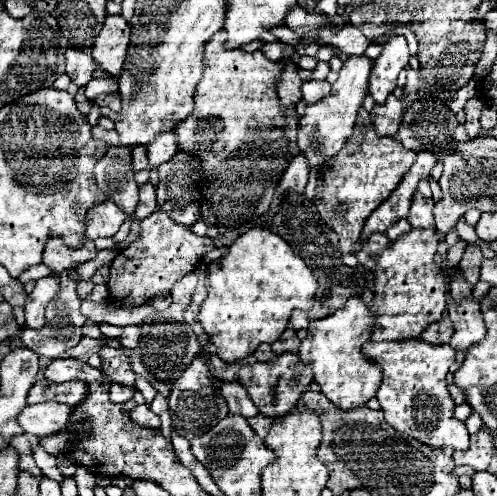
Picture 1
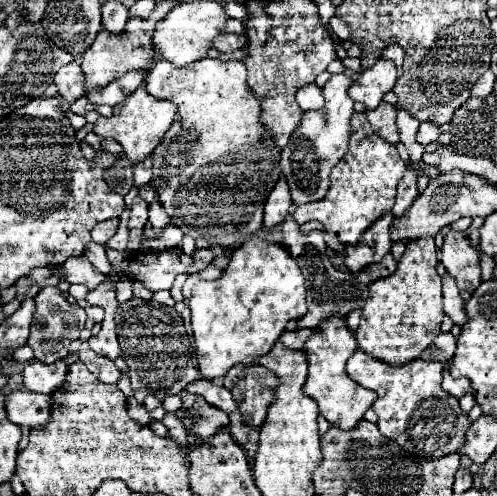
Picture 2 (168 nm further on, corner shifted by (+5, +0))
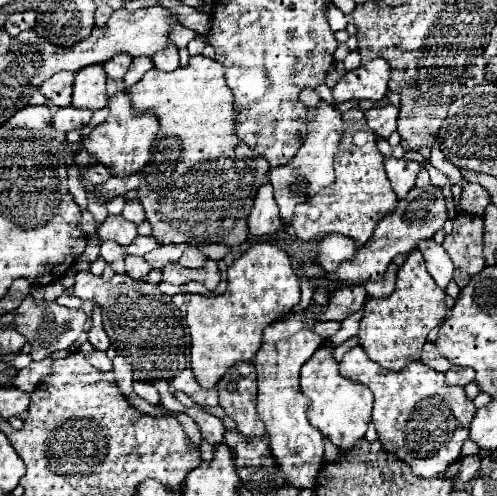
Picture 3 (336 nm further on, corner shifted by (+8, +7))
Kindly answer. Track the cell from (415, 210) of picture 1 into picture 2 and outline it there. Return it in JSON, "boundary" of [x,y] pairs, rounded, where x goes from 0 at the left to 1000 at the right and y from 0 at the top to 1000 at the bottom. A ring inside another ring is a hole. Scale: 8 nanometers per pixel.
{"boundary":[[[819,339],[819,347],[811,351],[811,359],[803,363],[799,375],[799,399],[795,399],[795,415],[791,415],[791,435],[803,435],[803,427],[815,427],[827,415],[827,403],[835,403],[835,395],[843,391],[839,383],[839,347]]]}

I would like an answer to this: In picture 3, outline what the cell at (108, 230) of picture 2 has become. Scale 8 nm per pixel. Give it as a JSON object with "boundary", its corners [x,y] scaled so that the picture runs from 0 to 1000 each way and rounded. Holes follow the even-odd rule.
{"boundary":[[[217,433],[213,446],[197,458],[197,482],[213,486],[213,482],[229,482],[241,494],[262,494],[274,478],[274,454],[266,454],[262,446],[249,446],[245,433]]]}

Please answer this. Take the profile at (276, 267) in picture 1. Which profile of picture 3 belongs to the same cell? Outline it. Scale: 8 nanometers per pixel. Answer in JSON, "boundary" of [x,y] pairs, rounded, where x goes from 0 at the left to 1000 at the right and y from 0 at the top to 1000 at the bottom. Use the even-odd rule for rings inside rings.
{"boundary":[[[507,490],[463,538],[459,538],[459,583],[447,595],[382,595],[378,607],[378,635],[374,651],[382,663],[382,692],[386,692],[386,748],[394,768],[406,780],[431,780],[455,752],[455,744],[479,728],[507,728],[515,708],[527,696],[527,671],[539,655],[563,647],[571,631],[604,607],[604,575],[600,558],[588,542],[584,518],[547,490]]]}

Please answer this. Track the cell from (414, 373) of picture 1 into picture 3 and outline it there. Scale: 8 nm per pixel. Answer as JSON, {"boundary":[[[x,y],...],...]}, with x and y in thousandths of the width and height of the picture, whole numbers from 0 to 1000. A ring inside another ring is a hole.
{"boundary":[[[720,696],[720,700],[708,700],[684,728],[684,756],[744,780],[744,788],[753,792],[753,841],[748,845],[757,857],[761,885],[769,889],[777,909],[789,909],[809,929],[825,933],[829,950],[841,962],[877,962],[881,954],[897,950],[897,942],[926,921],[926,905],[930,905],[934,889],[942,885],[942,865],[946,865],[950,841],[958,833],[958,821],[946,804],[938,804],[930,780],[897,776],[893,752],[865,744],[849,728],[829,728],[809,748],[781,748],[773,740],[761,740],[753,728],[744,728],[740,716],[732,712],[732,704]]]}

